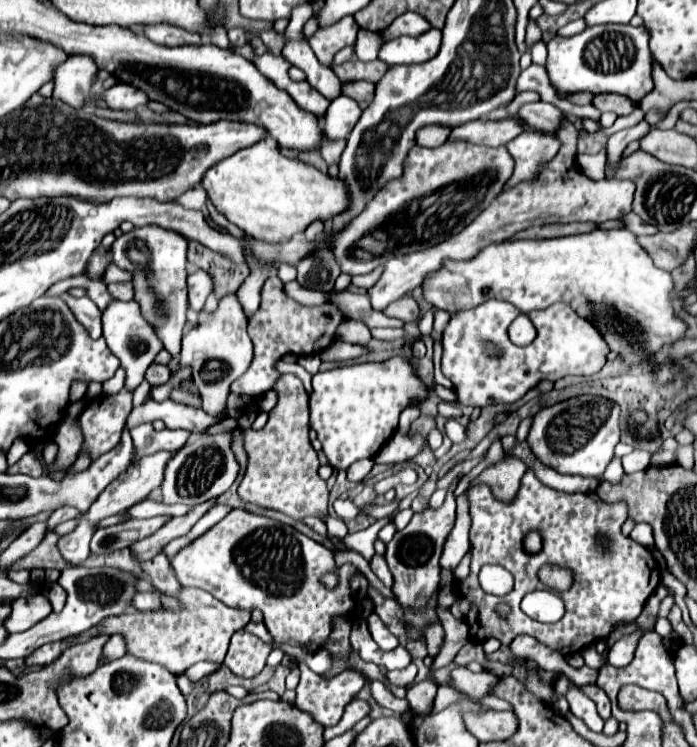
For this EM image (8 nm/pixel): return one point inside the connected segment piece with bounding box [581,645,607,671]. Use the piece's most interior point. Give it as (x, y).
(593, 659)

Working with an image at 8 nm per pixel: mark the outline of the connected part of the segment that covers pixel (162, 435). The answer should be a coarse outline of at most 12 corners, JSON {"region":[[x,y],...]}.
{"region":[[151,423],[131,429],[135,461],[155,451],[179,451],[189,431],[155,431]]}

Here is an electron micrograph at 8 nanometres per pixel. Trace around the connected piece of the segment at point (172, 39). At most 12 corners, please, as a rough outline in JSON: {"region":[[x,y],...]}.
{"region":[[167,23],[141,27],[157,45],[199,45],[201,37]]}

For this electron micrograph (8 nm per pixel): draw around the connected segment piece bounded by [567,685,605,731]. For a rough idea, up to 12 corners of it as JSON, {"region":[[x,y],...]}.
{"region":[[575,685],[567,693],[571,713],[591,731],[603,731],[595,703]]}

